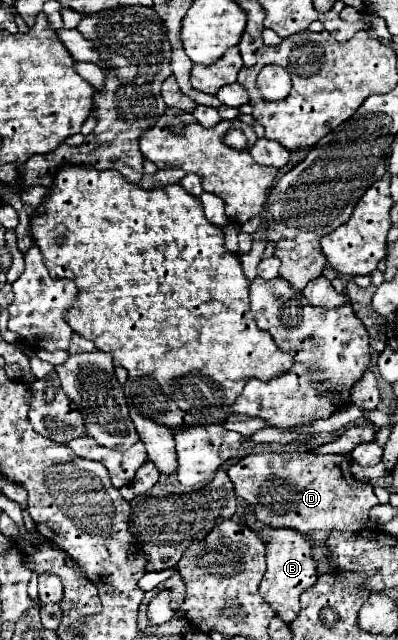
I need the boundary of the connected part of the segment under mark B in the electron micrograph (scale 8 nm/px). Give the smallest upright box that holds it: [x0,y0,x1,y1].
[260,525,318,621]

